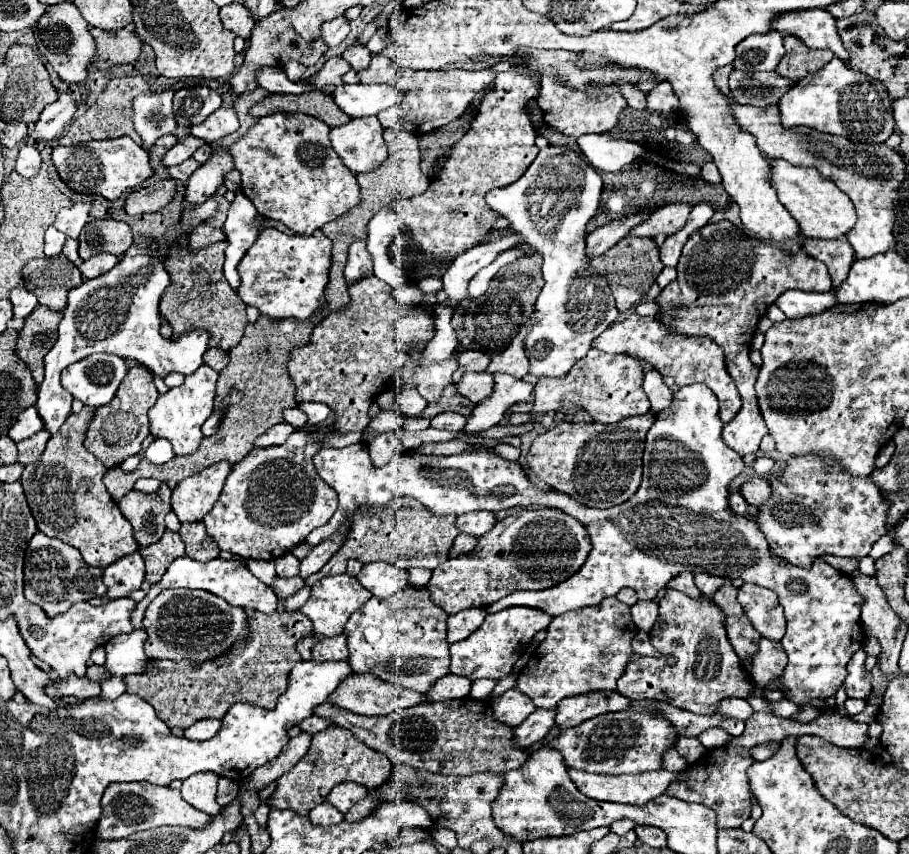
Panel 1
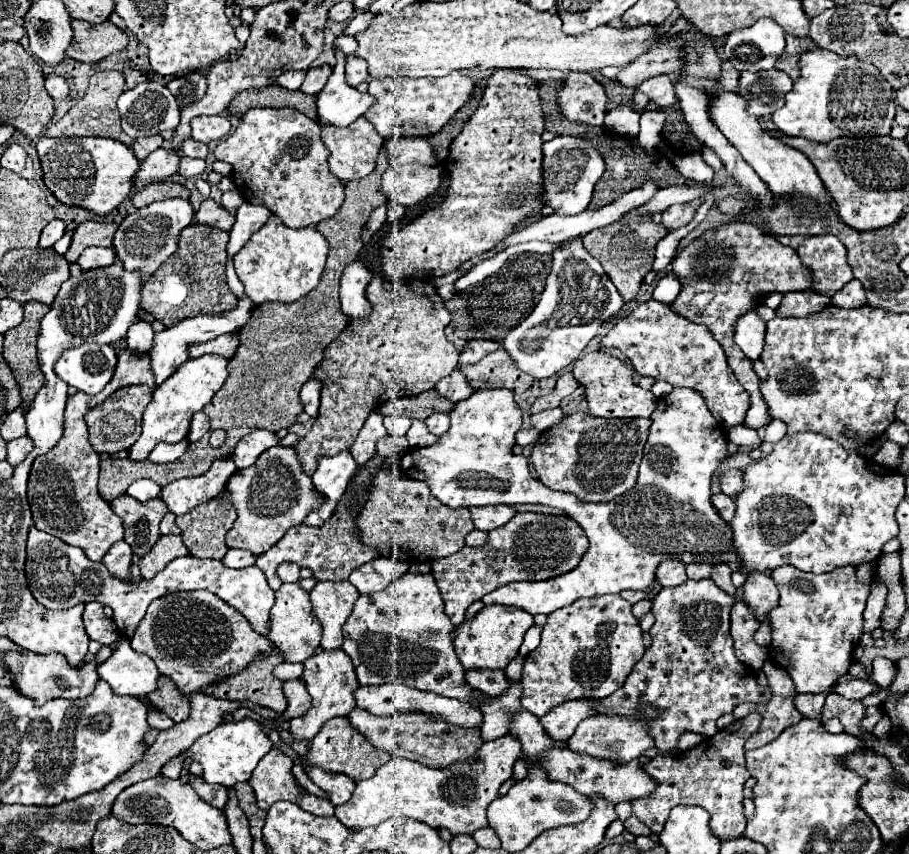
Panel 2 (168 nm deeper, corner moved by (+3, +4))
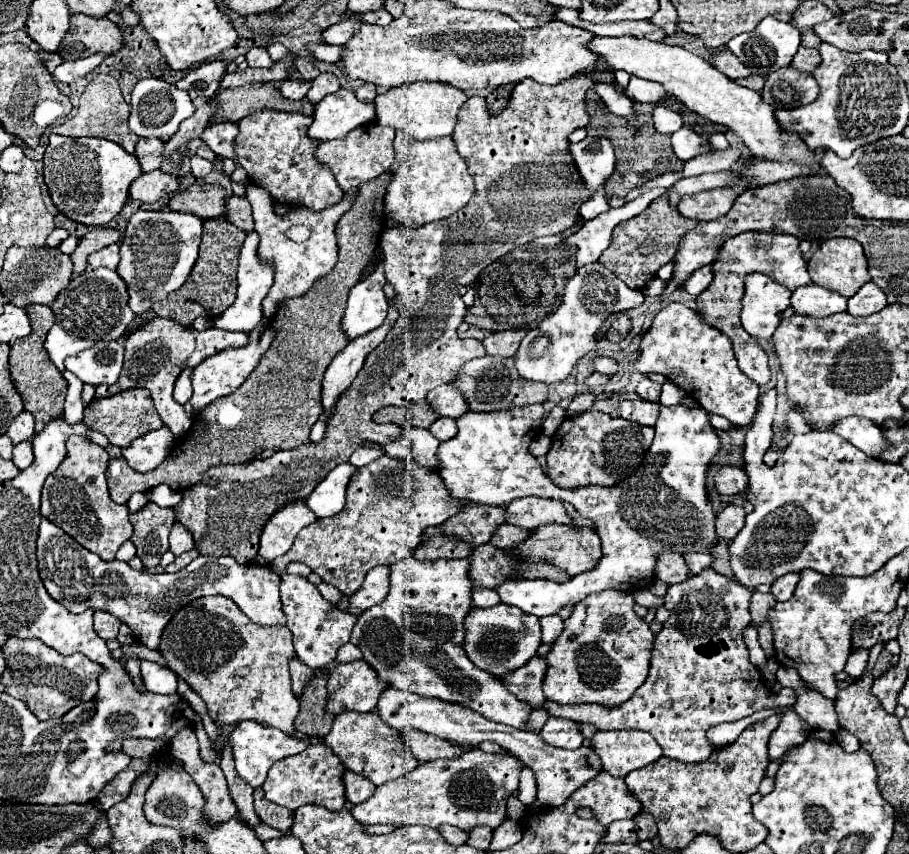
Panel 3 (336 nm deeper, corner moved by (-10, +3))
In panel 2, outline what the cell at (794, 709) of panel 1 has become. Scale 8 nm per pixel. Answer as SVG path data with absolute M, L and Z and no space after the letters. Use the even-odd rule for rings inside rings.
M711 579L693 581L661 589L653 599L655 625L651 627L653 643L633 667L625 685L611 697L605 697L595 707L601 715L635 717L651 729L659 753L671 753L677 747L681 733L693 731L705 737L717 733L715 721L723 713L731 713L739 703L767 703L769 687L761 687L747 665L733 653L733 637L729 631L729 611L735 597L723 593ZM649 703L659 709L659 717L647 719L639 713L639 705Z

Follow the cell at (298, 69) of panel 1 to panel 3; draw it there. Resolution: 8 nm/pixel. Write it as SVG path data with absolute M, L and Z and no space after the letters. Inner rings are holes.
M284 80L280 84L280 92L284 92L290 100L302 100L310 90L310 80Z

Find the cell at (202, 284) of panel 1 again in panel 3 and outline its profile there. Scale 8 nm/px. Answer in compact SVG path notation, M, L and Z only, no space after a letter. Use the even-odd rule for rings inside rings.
M216 218L216 220L204 220L204 232L202 232L202 242L200 242L200 256L184 282L176 292L168 294L164 300L156 302L152 310L160 318L170 318L182 326L192 326L192 322L206 314L208 320L220 316L228 306L234 304L236 300L236 266L238 266L238 252L240 246L246 238L246 232L232 226L226 218Z

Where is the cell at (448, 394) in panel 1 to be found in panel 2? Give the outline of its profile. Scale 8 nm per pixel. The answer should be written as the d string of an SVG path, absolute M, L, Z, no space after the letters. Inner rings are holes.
M433 389L423 391L415 397L405 397L405 399L391 399L379 407L379 413L383 415L407 415L411 419L427 419L431 413L449 413L453 409L453 403L443 399L439 393Z

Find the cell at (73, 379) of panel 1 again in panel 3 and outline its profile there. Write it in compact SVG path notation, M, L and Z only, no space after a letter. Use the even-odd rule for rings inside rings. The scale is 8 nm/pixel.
M98 342L88 350L68 358L66 370L76 374L84 384L114 384L120 376L124 346L120 342Z

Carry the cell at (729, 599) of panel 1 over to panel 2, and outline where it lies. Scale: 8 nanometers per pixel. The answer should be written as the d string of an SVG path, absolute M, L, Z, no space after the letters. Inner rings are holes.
M719 563L713 567L711 579L717 583L717 587L721 587L725 593L729 595L737 595L737 589L731 583L731 567L727 563Z

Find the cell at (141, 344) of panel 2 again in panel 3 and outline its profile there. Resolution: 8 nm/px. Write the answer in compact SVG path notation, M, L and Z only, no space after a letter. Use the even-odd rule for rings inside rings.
M138 210L130 220L120 242L120 264L116 272L124 276L130 294L130 308L142 316L154 302L182 286L198 258L202 236L202 218L190 212L168 210Z

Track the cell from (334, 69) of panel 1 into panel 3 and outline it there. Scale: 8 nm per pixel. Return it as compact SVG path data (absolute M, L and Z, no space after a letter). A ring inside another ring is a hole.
M322 72L320 76L316 76L312 80L312 88L308 90L306 98L310 98L314 104L320 102L324 96L332 94L332 92L338 92L340 90L340 80L336 74L332 72Z

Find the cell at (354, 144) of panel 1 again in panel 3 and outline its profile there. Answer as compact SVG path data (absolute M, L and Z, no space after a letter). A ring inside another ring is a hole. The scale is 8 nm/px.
M370 122L370 124L354 128L352 132L348 132L348 136L340 138L340 140L322 142L316 150L316 158L322 164L332 168L340 188L344 192L348 192L348 190L358 188L360 184L368 182L368 180L374 180L382 172L390 170L390 166L394 164L394 146L392 144L394 144L394 130L384 128L376 122Z

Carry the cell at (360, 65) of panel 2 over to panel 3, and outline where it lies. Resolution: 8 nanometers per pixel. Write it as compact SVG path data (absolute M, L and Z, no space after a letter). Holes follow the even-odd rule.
M362 82L362 86L356 88L356 96L364 102L372 102L376 98L376 86L372 82Z

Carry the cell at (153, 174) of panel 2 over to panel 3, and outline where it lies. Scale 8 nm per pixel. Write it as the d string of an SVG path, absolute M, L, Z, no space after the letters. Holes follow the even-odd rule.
M160 168L138 176L130 186L130 200L140 200L146 204L156 202L164 194L178 190L178 178L162 172Z

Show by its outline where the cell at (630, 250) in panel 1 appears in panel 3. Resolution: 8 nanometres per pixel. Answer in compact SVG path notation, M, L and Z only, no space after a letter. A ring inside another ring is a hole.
M660 196L642 214L626 220L626 222L620 222L612 230L610 246L602 252L600 262L608 270L612 270L618 278L622 278L630 288L642 290L656 276L660 266L668 264L674 258L682 236L686 232L690 232L696 224L698 224L696 220L688 220L688 218L680 216L680 212L670 206L666 196Z

